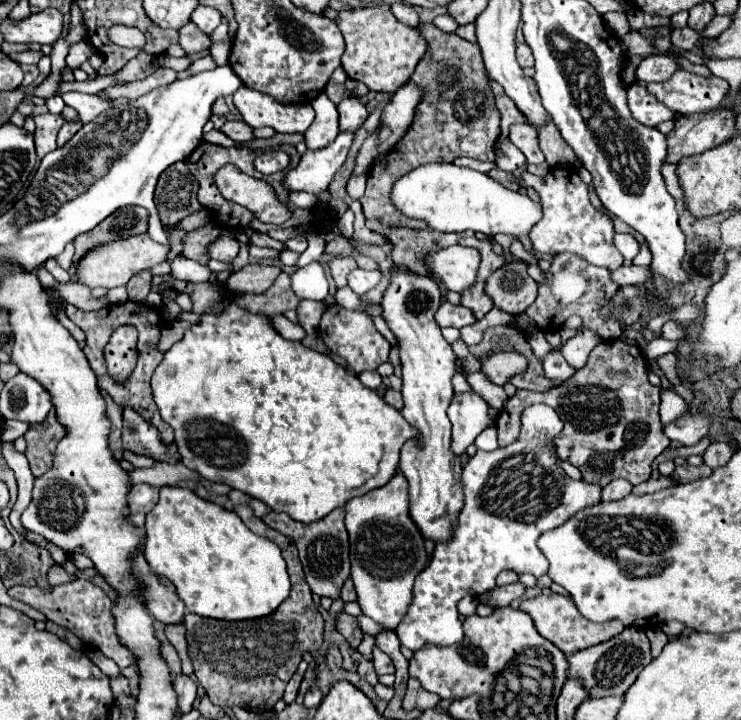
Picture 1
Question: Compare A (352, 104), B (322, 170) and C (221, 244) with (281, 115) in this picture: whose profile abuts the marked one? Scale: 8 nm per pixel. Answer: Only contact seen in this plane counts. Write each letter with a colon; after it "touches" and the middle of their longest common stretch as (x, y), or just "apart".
A: apart
B: apart
C: apart

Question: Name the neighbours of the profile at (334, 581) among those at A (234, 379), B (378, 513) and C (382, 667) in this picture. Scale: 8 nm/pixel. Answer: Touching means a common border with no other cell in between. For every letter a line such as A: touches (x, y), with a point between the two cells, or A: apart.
A: touches (312, 521)
B: touches (348, 541)
C: apart

